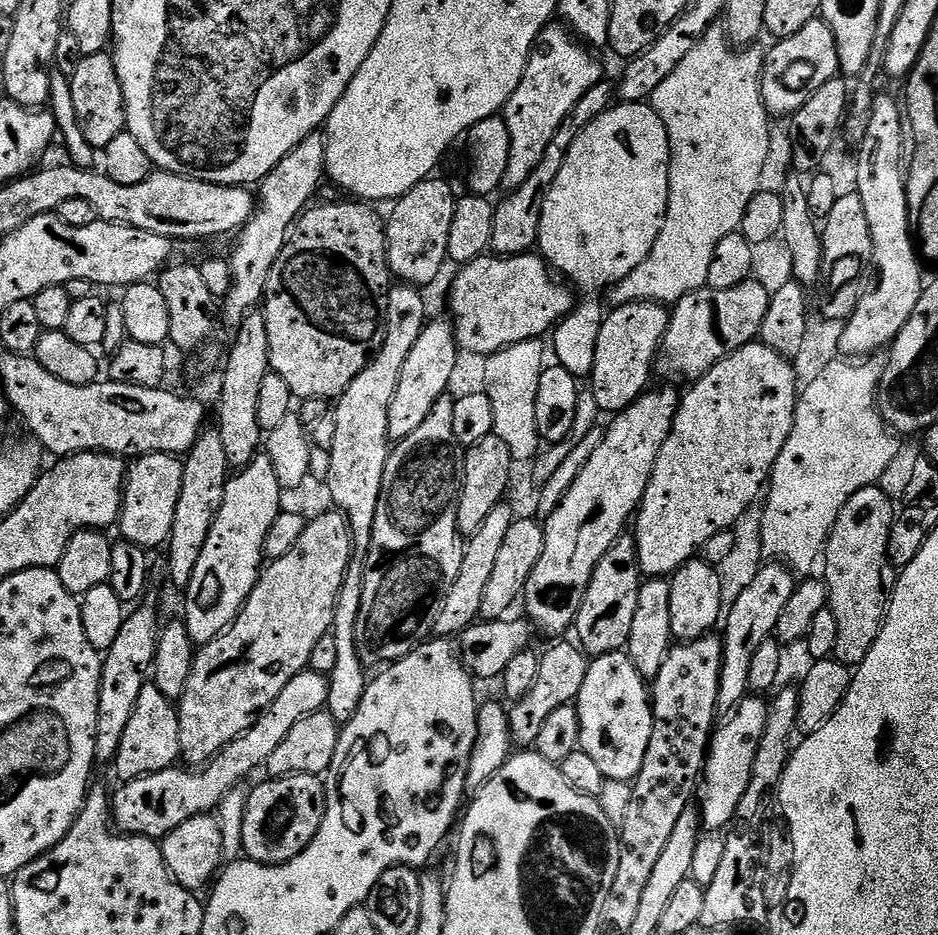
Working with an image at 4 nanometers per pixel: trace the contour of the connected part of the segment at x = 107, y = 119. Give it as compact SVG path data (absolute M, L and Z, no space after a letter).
M111 51L84 56L78 62L78 70L70 77L74 94L74 114L78 114L78 126L86 134L86 142L97 150L104 150L118 135L126 131L128 115L122 94L122 82L118 78L116 62Z

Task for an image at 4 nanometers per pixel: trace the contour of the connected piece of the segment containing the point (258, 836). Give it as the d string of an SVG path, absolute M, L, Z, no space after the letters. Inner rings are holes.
M310 774L277 776L265 781L247 793L240 835L242 852L247 859L259 864L285 864L290 858L302 854L318 834L328 805L326 784L321 777Z

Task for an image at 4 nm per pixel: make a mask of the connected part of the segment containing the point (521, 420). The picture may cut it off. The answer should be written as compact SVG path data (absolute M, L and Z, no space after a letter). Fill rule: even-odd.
M540 340L518 342L488 357L486 362L486 392L490 406L494 406L495 436L506 442L513 461L535 461L542 451L542 441L538 434L538 382L544 372L544 348Z

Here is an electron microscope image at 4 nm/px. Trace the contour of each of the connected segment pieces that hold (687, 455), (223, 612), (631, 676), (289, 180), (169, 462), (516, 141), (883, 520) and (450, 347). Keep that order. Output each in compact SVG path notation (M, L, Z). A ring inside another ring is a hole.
M753 342L747 344L746 346L742 346L738 351L734 354L730 354L726 359L722 362L718 362L712 367L708 373L702 377L701 380L695 381L691 385L692 388L689 392L685 391L683 393L682 399L680 401L680 409L677 410L675 418L672 420L672 429L670 430L670 434L666 438L666 442L660 448L660 453L658 454L658 462L654 462L654 470L652 471L652 477L650 478L650 482L646 486L646 494L644 495L644 501L640 503L639 509L634 517L634 528L636 524L636 529L634 529L634 535L636 537L636 549L638 550L638 558L640 559L640 570L641 573L645 577L648 578L668 578L671 577L673 572L676 572L680 567L686 563L688 560L693 559L703 549L705 542L708 539L714 538L714 534L718 534L719 532L729 531L735 525L739 518L742 516L743 512L748 508L753 507L757 503L756 499L761 499L762 493L765 491L766 485L770 480L770 473L772 471L772 467L776 464L776 459L778 458L778 454L782 454L782 446L786 446L786 438L790 438L790 430L794 426L794 414L796 413L796 402L798 399L798 384L796 388L796 372L792 369L793 361L789 359L787 356L783 356L782 354L778 354L774 350L770 350L770 346L766 346L765 344L759 342Z
M266 454L255 456L247 466L239 469L229 479L226 494L222 498L222 506L210 526L210 538L206 538L206 546L202 546L202 558L198 558L198 566L194 566L194 574L186 589L188 597L184 600L182 619L188 627L193 645L203 646L211 642L215 636L222 635L236 620L236 615L242 610L246 598L250 598L266 560L266 534L270 526L274 526L274 518L282 511L280 495L282 489L278 482L278 474L274 474L274 462L270 462Z
M627 651L611 652L595 657L586 670L586 682L582 682L582 690L574 701L574 707L580 723L579 751L590 754L598 767L602 770L605 781L635 780L638 770L642 770L642 758L646 758L646 746L650 746L652 733L652 694L649 681L634 666Z
M313 134L302 138L302 142L298 142L298 146L294 146L294 150L290 150L290 154L286 154L286 158L282 158L282 162L278 162L278 166L259 181L256 212L235 237L236 249L230 255L232 285L230 294L222 301L222 316L232 326L239 325L240 319L263 301L270 270L287 242L293 224L300 213L313 203L314 197L325 183L325 162L324 136Z
M151 452L137 456L127 465L124 478L124 501L120 507L119 534L125 541L145 550L163 549L172 537L174 510L178 510L178 494L182 494L184 461L168 452Z
M553 22L542 30L542 34L536 39L526 70L522 74L522 82L518 82L518 90L508 99L508 103L502 109L502 115L506 126L510 130L510 162L506 166L506 174L502 178L500 188L505 193L514 191L542 162L546 154L546 146L558 134L560 124L578 106L578 98L590 90L590 86L601 83L600 64L596 61L597 53L591 47L585 46L563 23Z
M883 487L858 490L858 494L842 506L842 514L838 514L838 522L834 522L828 543L824 546L822 579L828 586L827 607L831 608L834 618L838 618L834 659L840 664L859 666L866 654L870 654L870 646L874 646L888 616L888 602L898 575L888 557L894 519L892 506L894 500Z
M429 319L422 334L418 334L418 342L410 346L410 354L402 366L402 374L398 374L398 390L394 390L394 398L390 401L389 441L395 442L414 434L414 430L418 430L418 425L425 420L426 414L430 414L434 402L438 402L438 398L445 396L448 391L458 345L455 327L447 319L444 320Z

